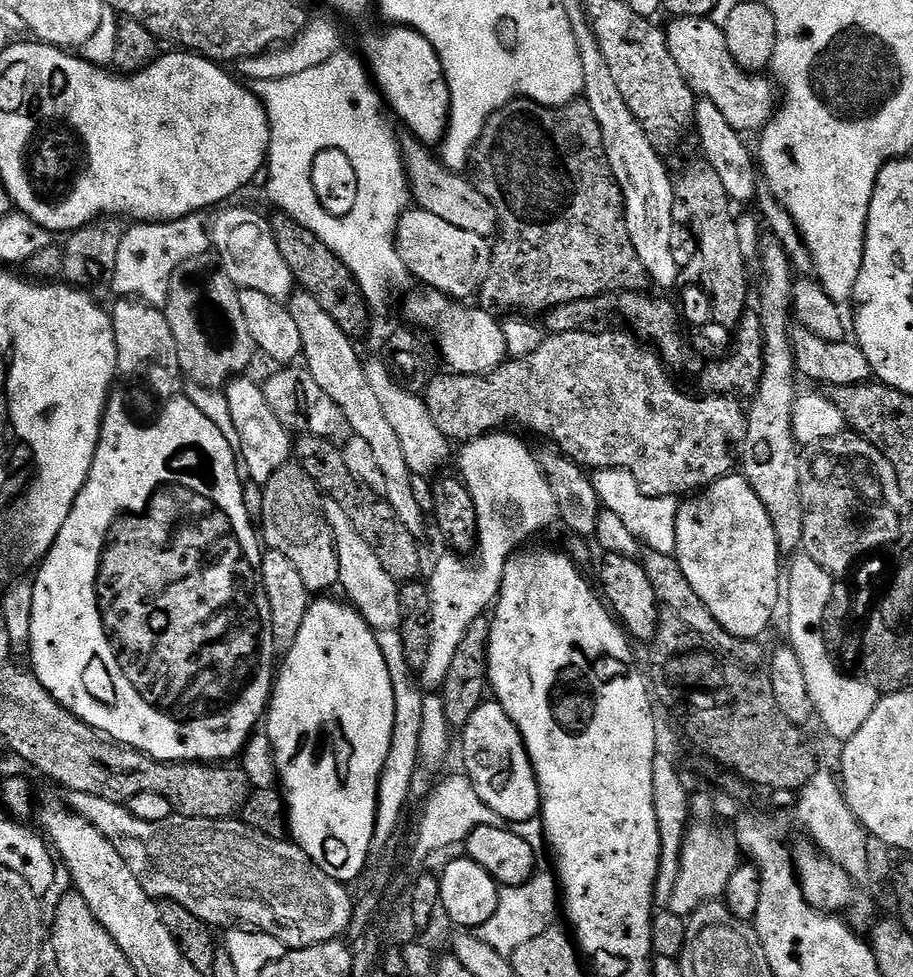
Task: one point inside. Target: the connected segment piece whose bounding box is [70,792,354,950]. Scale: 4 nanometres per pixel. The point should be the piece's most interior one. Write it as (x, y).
(224, 871)

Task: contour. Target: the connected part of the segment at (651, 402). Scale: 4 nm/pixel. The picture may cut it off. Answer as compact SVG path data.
M585 330L582 332L558 332L545 335L541 346L532 354L516 359L508 358L499 367L496 367L487 375L464 376L457 374L437 374L433 376L426 391L423 393L424 400L428 403L430 418L434 418L434 426L442 430L442 434L450 442L467 442L487 436L489 432L507 429L508 424L517 424L520 428L525 428L528 432L533 432L536 436L541 436L544 440L553 440L555 447L563 455L569 456L576 464L585 470L599 470L602 468L624 468L638 482L641 491L654 499L661 499L664 496L677 498L687 497L695 494L720 480L723 476L729 475L732 468L732 447L739 445L743 441L744 434L748 430L748 418L746 408L739 399L728 394L699 394L700 396L687 396L678 385L672 381L673 373L669 371L663 360L651 347L645 346L631 331L624 332L600 332L604 330Z

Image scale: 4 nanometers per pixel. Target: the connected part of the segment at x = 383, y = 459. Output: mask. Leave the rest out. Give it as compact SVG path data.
M296 290L286 306L298 326L298 334L302 334L302 358L306 363L306 369L322 389L330 394L331 401L342 410L345 425L349 429L352 427L351 435L370 442L376 465L382 469L386 481L386 490L382 495L394 510L394 514L398 514L402 526L406 526L406 530L410 530L410 534L417 538L423 537L426 513L419 508L414 498L412 471L410 466L406 466L402 445L398 443L398 437L395 436L390 422L384 415L382 405L374 395L374 386L370 386L370 381L366 378L365 361L360 360L359 354L356 353L356 348L352 345L353 337L344 333L341 326L322 310L316 297L312 297L308 292Z

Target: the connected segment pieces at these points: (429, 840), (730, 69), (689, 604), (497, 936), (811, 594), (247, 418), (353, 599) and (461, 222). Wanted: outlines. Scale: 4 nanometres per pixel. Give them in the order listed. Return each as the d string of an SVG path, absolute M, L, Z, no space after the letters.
M466 774L450 776L444 782L439 781L425 799L422 818L418 826L416 842L412 850L412 862L420 868L428 858L450 846L460 845L467 841L468 836L480 825L503 827L501 816L486 806L474 790L473 782Z
M675 17L670 23L665 33L667 44L697 97L714 102L738 133L756 134L765 128L778 111L777 85L767 75L747 73L740 68L730 52L723 27L714 24L709 17Z
M647 549L643 553L641 564L646 570L646 578L653 585L654 594L660 604L665 609L672 611L676 617L685 622L686 626L690 626L700 637L704 637L715 650L732 655L735 659L744 660L744 663L756 662L760 658L760 652L764 649L763 643L757 640L734 638L733 635L724 630L721 623L714 618L714 614L706 609L706 604L702 602L698 594L695 594L694 588L682 573L681 564L677 562L675 555L666 555Z
M537 870L535 874L532 875L531 878L529 878L524 884L519 884L518 886L514 886L513 888L501 887L500 897L498 898L498 910L494 910L494 915L490 917L490 922L486 922L478 930L478 937L482 942L486 943L487 946L492 946L494 950L498 950L498 954L502 954L503 956L511 958L514 954L514 950L518 950L518 946L523 946L526 942L530 942L530 938L538 938L538 934L547 932L549 928L553 927L553 925L557 923L556 912L558 916L558 909L561 907L562 904L562 896L561 893L558 891L557 877L553 875L551 871L548 872L544 872L544 870Z
M796 554L791 557L792 565L786 568L786 608L788 604L788 640L787 643L798 654L802 662L802 674L806 674L806 690L810 690L812 707L818 720L837 742L854 738L862 730L862 722L870 718L876 709L878 693L874 685L866 683L858 686L851 675L843 676L832 661L830 645L822 642L824 633L824 615L826 605L830 603L830 594L834 583L833 576L814 558L807 554Z
M246 374L228 381L223 389L223 394L226 402L230 402L230 410L234 418L234 430L238 430L238 438L240 439L239 459L247 471L249 468L260 479L260 482L264 482L271 476L272 472L289 463L290 440L288 444L288 437L290 437L290 432L275 417L274 410L267 405L263 387L252 382Z
M328 502L325 503L324 510L336 540L340 567L339 587L344 588L343 595L347 597L352 607L362 614L362 618L370 625L373 632L399 629L403 618L402 606L399 605L401 585L397 584L394 578L390 578L386 570L382 570L382 562L378 562L378 554L374 554L374 550L370 550L370 545L360 537L358 530L354 530L354 525L350 522L350 518L346 518L342 506Z
M408 134L405 137L401 139L401 152L405 156L405 172L408 174L415 205L484 239L495 237L499 224L497 211L490 205L490 200L483 197L482 192L467 177L445 167L433 151L415 136Z

